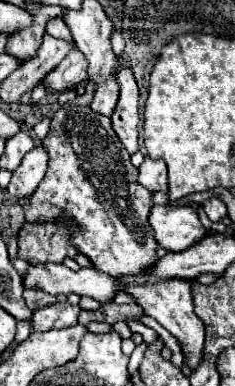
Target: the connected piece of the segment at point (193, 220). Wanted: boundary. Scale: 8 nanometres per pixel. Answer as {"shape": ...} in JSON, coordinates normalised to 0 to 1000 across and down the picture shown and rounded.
{"shape":[[[655,534],[630,575],[672,637],[723,653],[774,653],[877,611],[877,591],[851,580],[843,549],[817,534]]]}

